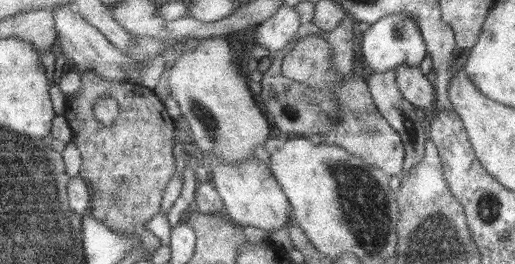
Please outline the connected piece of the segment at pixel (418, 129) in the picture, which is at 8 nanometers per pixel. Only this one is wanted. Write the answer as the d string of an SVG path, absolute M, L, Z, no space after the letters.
M397 69L381 73L370 72L368 82L372 86L372 94L374 100L379 105L379 109L390 121L390 124L394 125L394 128L403 136L404 144L406 144L407 148L407 160L404 172L408 173L418 163L422 163L422 160L426 157L426 142L428 142L428 138L431 138L430 124L427 122L427 111L416 106L404 96L398 82Z

